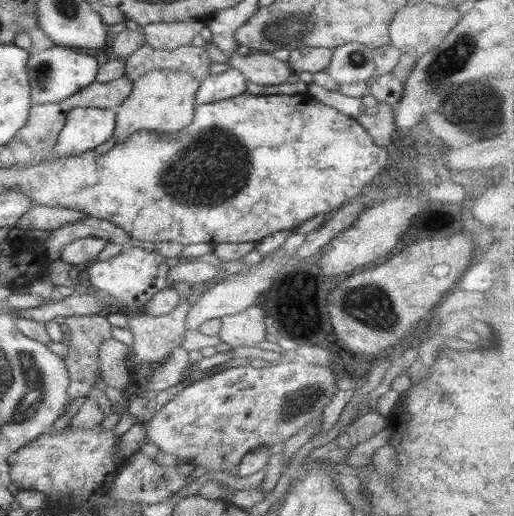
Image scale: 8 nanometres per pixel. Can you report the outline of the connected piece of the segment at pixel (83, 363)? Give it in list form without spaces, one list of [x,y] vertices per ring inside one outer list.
[[[107,314],[67,316],[63,325],[66,331],[65,342],[69,345],[69,352],[63,358],[70,384],[68,386],[68,400],[89,395],[96,379],[102,375],[101,366],[99,366],[99,347],[103,340],[111,337],[111,324],[107,321]]]

